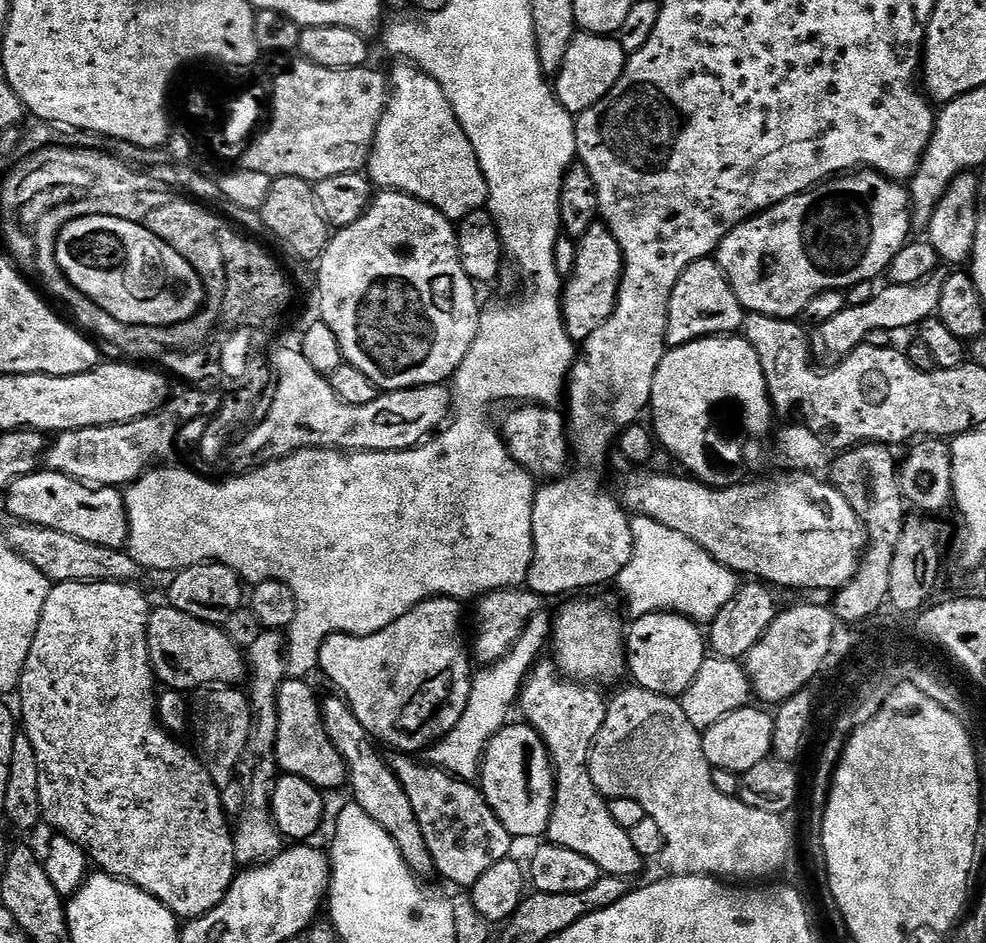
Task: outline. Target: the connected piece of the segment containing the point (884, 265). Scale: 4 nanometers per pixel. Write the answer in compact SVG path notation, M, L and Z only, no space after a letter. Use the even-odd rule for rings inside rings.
M853 170L847 174L831 177L823 184L817 184L815 188L807 188L805 192L799 192L797 196L786 198L781 204L766 209L759 216L753 216L752 219L745 220L743 224L738 224L730 234L726 234L726 238L714 253L714 259L720 265L720 269L734 290L738 302L744 307L745 313L757 312L763 316L772 316L775 320L796 320L806 310L807 304L815 298L817 293L832 289L847 290L853 288L855 284L861 284L867 280L875 281L876 276L883 277L887 273L894 254L898 254L898 250L902 250L902 246L909 243L910 235L908 236L908 232L912 231L912 209L907 187L903 183L889 180L881 172Z

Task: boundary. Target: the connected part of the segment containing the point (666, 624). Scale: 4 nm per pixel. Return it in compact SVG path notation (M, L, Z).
M672 611L648 613L633 619L630 625L632 629L626 632L626 657L627 671L636 679L633 681L654 694L683 696L706 659L706 636L701 625Z

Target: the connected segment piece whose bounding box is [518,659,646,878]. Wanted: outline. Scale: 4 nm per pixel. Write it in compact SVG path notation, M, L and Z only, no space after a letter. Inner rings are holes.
M541 659L533 664L532 671L528 673L524 687L520 690L518 708L524 711L523 719L544 740L548 747L548 757L552 759L552 770L556 773L556 797L552 803L552 813L548 823L546 840L549 844L557 844L566 850L575 850L590 858L594 866L600 868L605 876L623 876L633 878L640 872L640 867L646 864L645 857L634 850L633 844L628 837L628 829L618 826L614 818L610 818L608 800L594 786L588 769L588 759L592 753L592 743L598 738L598 730L602 730L602 722L608 713L609 701L599 687L589 686L587 683L577 683L567 679L557 669L557 665L550 659Z

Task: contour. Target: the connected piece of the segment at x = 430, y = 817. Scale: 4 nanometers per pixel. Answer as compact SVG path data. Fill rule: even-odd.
M396 754L391 757L390 763L392 765L392 773L398 778L398 782L402 782L402 790L406 790L406 798L410 798L410 806L414 806L414 814L418 818L418 826L422 826L422 838L426 838L426 846L430 850L430 858L432 859L432 866L435 875L441 876L444 880L449 880L452 884L457 884L457 889L468 890L471 889L474 882L478 882L478 878L482 878L482 874L486 874L486 870L490 870L490 866L494 866L498 862L509 859L513 855L512 844L514 844L514 837L506 830L506 826L502 826L502 822L494 814L494 810L486 802L483 792L475 783L460 780L456 776L451 776L450 773L442 771L440 768L433 768L419 764L417 757L412 754Z

